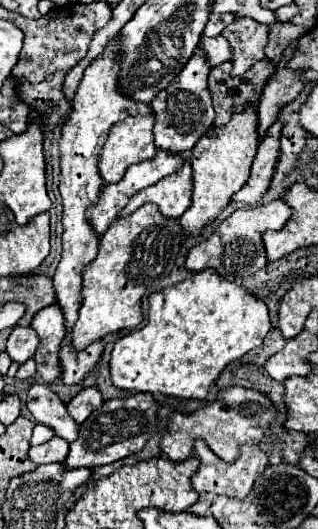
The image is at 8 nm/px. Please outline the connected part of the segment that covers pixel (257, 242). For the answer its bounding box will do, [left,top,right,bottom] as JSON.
[186,200,292,282]

